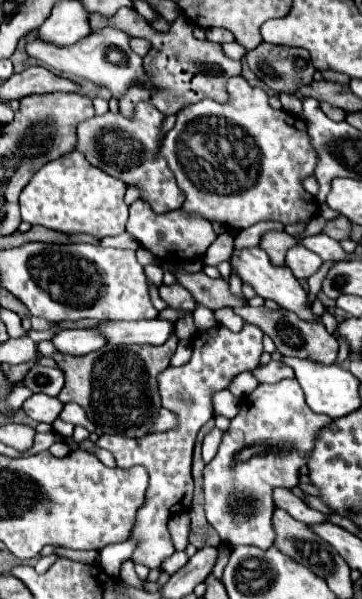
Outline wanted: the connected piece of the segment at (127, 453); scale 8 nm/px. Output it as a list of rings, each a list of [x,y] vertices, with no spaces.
[[[244,325],[240,333],[232,333],[226,327],[218,327],[210,333],[200,333],[192,339],[194,355],[190,363],[182,367],[168,367],[158,377],[158,391],[162,399],[162,407],[176,413],[178,425],[164,433],[152,433],[148,437],[122,437],[122,435],[102,435],[96,441],[96,447],[108,449],[114,457],[118,467],[128,469],[134,465],[144,465],[150,473],[150,487],[146,493],[146,503],[138,511],[136,527],[132,539],[138,541],[134,551],[134,563],[142,563],[150,569],[162,569],[164,559],[168,559],[176,549],[170,539],[166,521],[170,515],[188,511],[192,503],[192,451],[196,443],[196,433],[200,427],[212,419],[212,395],[214,391],[228,389],[232,379],[238,373],[252,371],[260,363],[262,355],[262,337],[264,333],[256,325]]]

